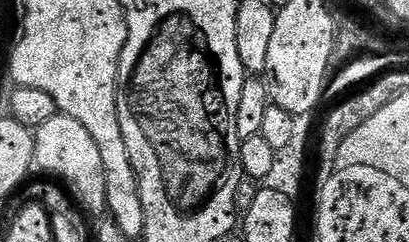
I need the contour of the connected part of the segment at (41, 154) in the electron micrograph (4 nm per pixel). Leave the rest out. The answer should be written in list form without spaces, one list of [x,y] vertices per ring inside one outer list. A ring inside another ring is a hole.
[[[57,113],[53,120],[41,124],[35,135],[35,160],[34,165],[39,166],[47,174],[52,174],[60,183],[68,182],[71,185],[70,193],[74,201],[84,211],[91,214],[104,213],[107,210],[107,192],[105,188],[105,168],[101,164],[101,152],[97,152],[97,144],[89,131],[77,120],[68,114]],[[75,193],[75,194],[74,194]],[[83,206],[84,207],[83,207]]]

